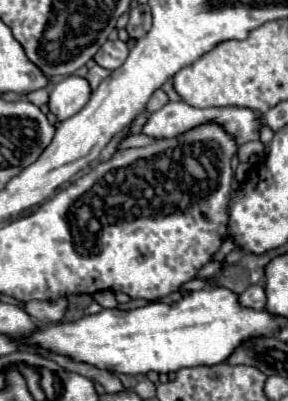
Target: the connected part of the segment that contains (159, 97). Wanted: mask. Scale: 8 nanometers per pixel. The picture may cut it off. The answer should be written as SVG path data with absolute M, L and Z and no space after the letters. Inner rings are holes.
M157 90L157 92L151 96L151 104L147 104L147 112L155 112L155 110L163 108L167 102L169 102L167 94L165 94L163 90Z

